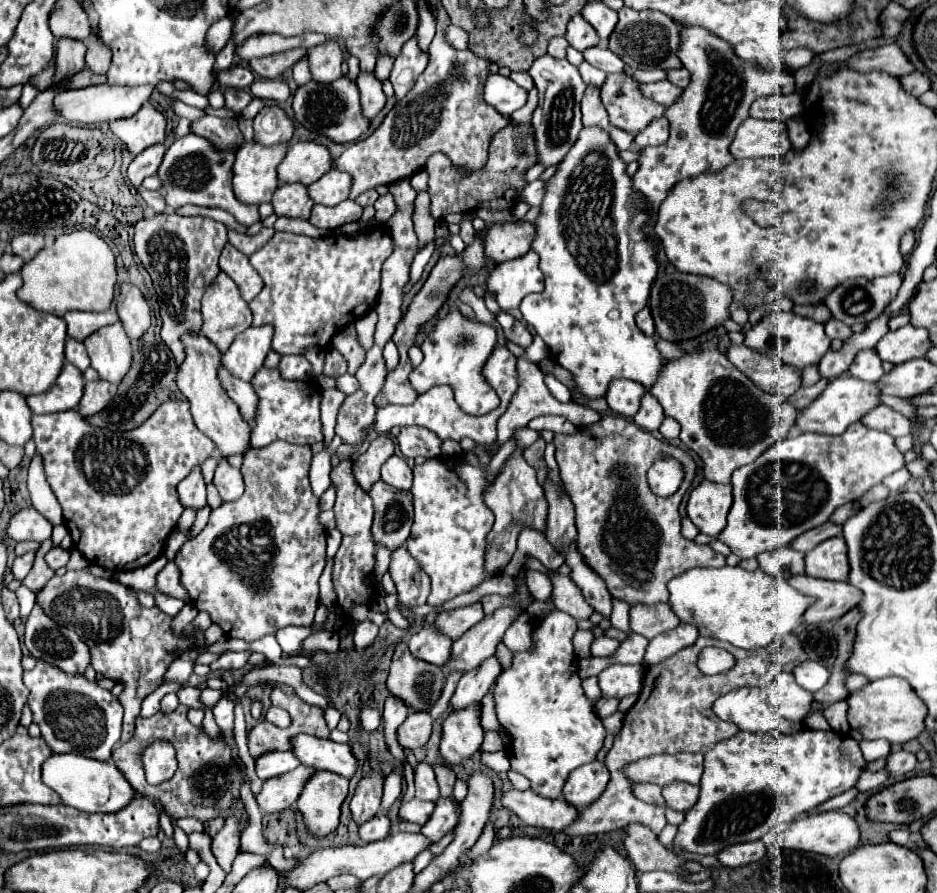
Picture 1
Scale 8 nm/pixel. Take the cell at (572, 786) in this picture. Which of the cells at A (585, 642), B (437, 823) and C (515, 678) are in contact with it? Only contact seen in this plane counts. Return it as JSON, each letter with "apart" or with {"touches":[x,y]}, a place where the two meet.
{"A":"apart","B":"apart","C":{"touches":[570,772]}}

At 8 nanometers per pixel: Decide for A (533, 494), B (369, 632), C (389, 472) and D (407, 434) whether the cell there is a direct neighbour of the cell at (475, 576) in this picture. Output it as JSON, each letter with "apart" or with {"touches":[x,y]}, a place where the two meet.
{"A":{"touches":[490,530]},"B":"apart","C":{"touches":[412,478]},"D":{"touches":[432,457]}}

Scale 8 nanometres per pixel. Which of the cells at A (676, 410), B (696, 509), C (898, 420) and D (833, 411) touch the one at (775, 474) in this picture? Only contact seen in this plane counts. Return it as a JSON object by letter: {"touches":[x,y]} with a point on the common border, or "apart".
{"A":{"touches":[757,457]},"B":{"touches":[728,510]},"C":{"touches":[877,429]},"D":{"touches":[828,435]}}

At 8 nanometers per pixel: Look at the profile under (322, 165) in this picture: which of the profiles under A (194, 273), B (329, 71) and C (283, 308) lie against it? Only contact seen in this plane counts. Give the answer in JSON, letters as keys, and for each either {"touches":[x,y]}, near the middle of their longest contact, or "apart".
{"A":"apart","B":"apart","C":"apart"}

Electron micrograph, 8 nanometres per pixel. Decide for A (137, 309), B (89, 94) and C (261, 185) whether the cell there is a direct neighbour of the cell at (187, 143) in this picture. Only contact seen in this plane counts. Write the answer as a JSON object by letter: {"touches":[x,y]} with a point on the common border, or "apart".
{"A":"apart","B":"apart","C":{"touches":[232,186]}}

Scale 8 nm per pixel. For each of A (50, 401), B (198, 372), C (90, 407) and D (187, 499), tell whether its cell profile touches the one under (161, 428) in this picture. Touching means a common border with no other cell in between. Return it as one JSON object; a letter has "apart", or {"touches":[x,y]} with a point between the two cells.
{"A":{"touches":[56,412]},"B":{"touches":[199,429]},"C":{"touches":[81,413]},"D":{"touches":[178,484]}}

